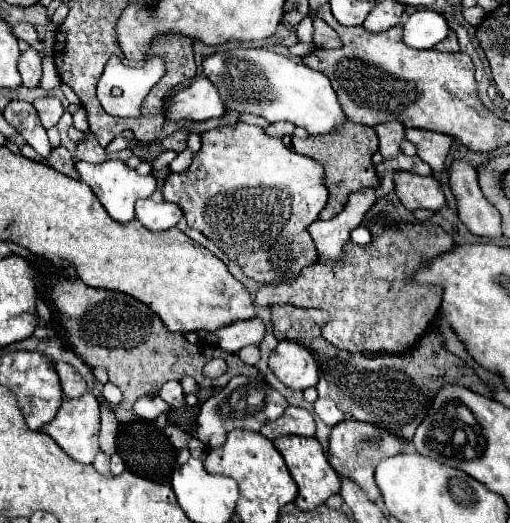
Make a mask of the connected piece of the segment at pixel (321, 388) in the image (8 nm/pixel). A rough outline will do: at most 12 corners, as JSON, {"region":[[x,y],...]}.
{"region":[[270,306],[278,340],[320,362],[318,396],[412,440],[444,384],[492,396],[436,332],[352,354],[324,310]]}

